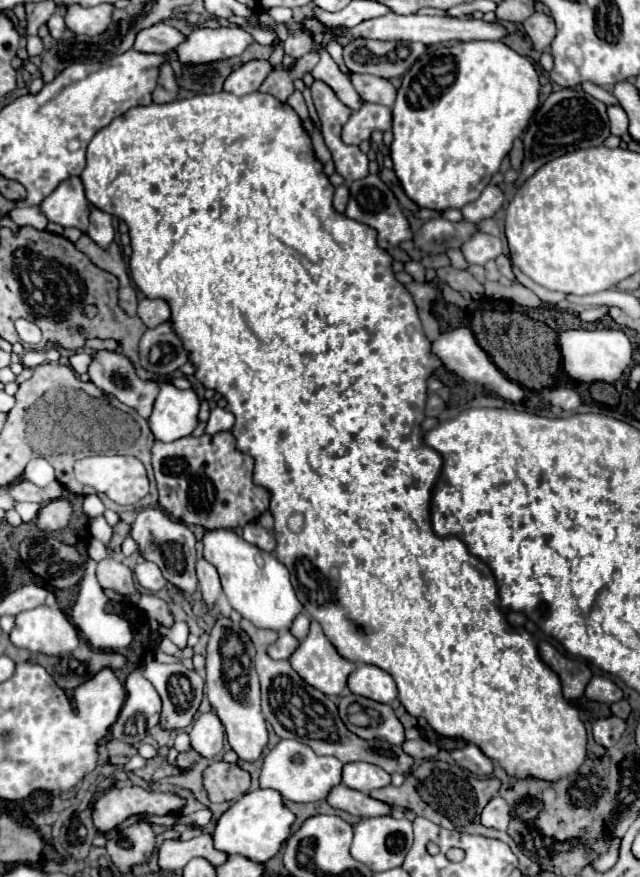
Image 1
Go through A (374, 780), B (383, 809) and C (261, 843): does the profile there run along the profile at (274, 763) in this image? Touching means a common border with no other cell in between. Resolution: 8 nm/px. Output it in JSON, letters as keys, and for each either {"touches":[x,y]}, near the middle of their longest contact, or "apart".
{"A":{"touches":[341,773]},"B":{"touches":[331,790]},"C":{"touches":[273,789]}}

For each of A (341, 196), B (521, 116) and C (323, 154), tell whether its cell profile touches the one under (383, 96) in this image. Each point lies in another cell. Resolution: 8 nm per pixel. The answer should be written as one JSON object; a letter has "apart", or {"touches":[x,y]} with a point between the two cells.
{"A":"apart","B":{"touches":[395,99]},"C":"apart"}

